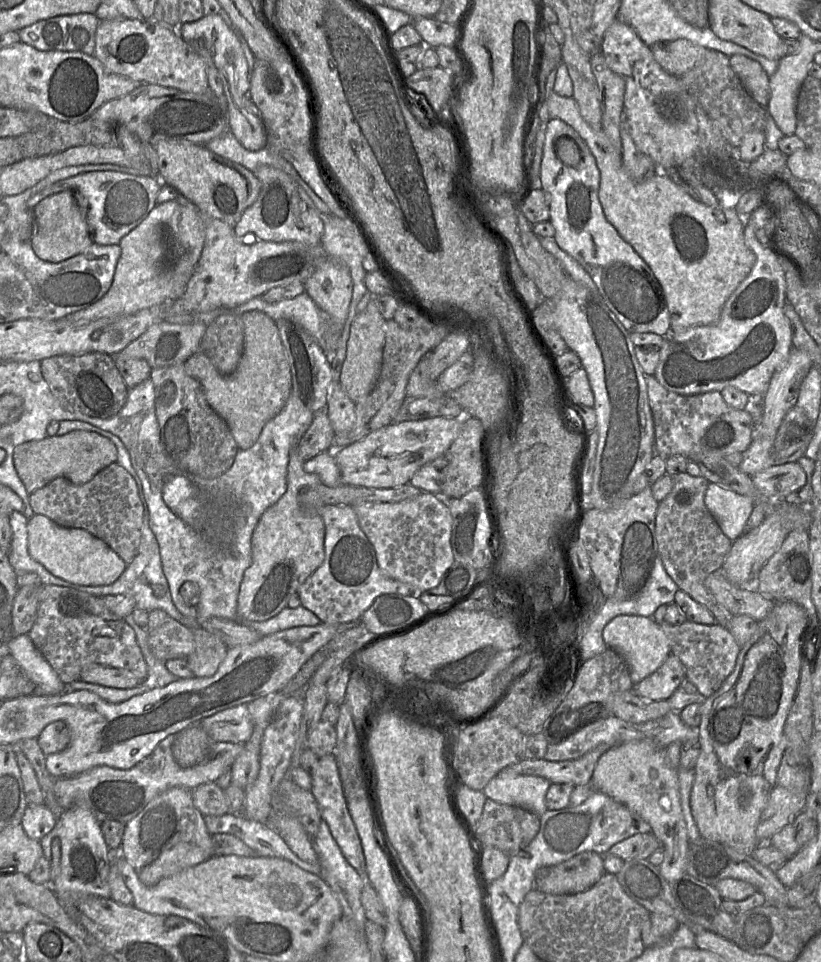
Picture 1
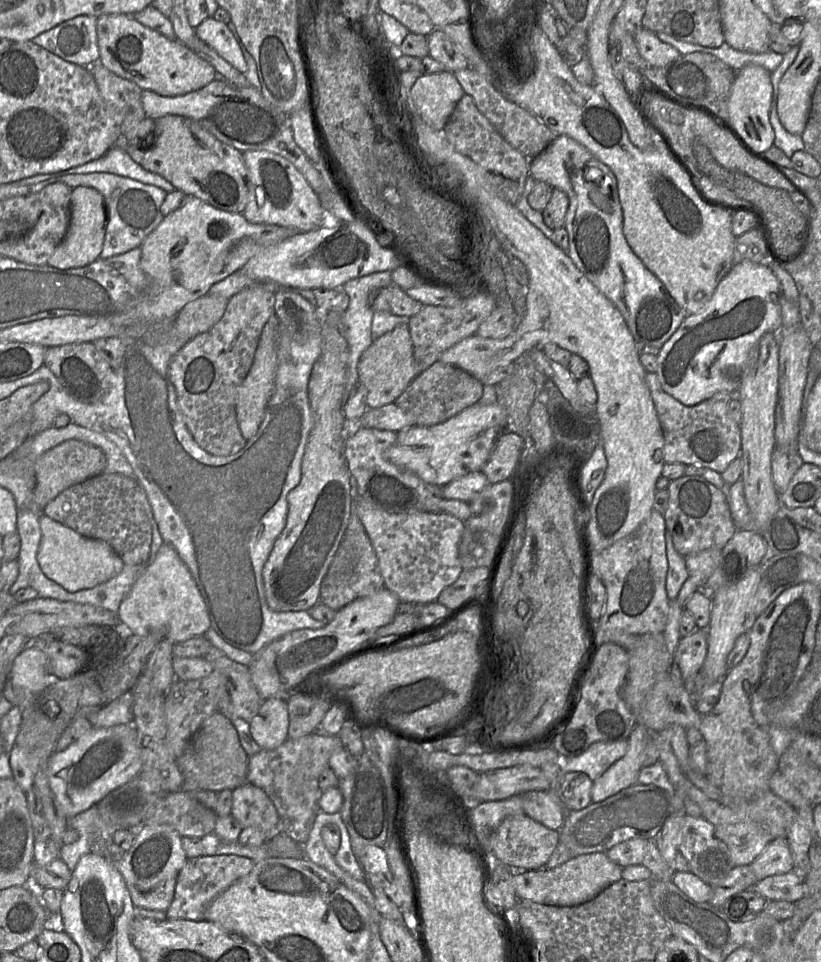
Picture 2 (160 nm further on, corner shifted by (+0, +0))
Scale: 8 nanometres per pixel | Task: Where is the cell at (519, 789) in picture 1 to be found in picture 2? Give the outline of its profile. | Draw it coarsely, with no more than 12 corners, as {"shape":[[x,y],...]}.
{"shape":[[548,791],[521,795],[524,815],[549,829],[565,812]]}

